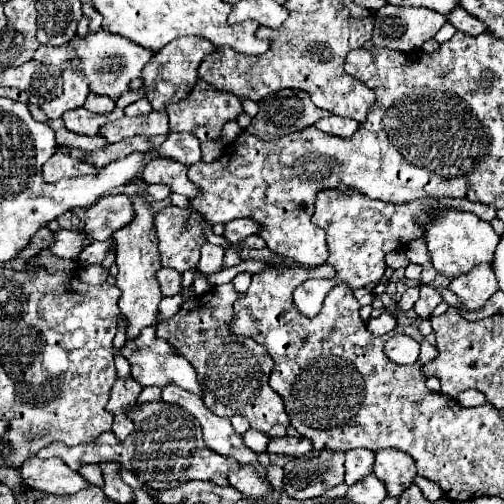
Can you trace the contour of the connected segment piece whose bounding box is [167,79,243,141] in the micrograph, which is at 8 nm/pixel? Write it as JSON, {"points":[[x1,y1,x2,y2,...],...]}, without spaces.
{"points":[[199,79,195,83,195,87,191,89,191,93,175,103,175,105,169,105,167,107,167,115,169,115,169,125,171,125,171,131,187,131,187,133,193,133,199,141,209,141,209,139,219,139,221,137,221,127,225,121,229,119,235,119,239,113,241,113,241,103,235,95,231,93,223,93,219,89,215,89,213,85,209,85,207,81]]}

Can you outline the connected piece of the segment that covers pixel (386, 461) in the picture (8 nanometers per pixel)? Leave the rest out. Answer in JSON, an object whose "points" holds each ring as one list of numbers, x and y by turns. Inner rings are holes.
{"points":[[379,451,375,457,375,475,385,483,389,497,399,497,407,487,413,485,417,475,415,461,403,451]]}

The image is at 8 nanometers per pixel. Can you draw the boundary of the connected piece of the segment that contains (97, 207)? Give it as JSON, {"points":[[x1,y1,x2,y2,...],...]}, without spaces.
{"points":[[125,193,103,195,85,211,85,231,97,241,109,239,117,229,123,229,135,219,131,197]]}

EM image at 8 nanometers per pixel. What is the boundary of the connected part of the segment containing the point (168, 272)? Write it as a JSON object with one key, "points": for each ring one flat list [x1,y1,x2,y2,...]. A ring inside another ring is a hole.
{"points":[[159,269,159,287,161,287,161,295,169,297,179,293,181,289,181,273,177,273,175,269]]}

